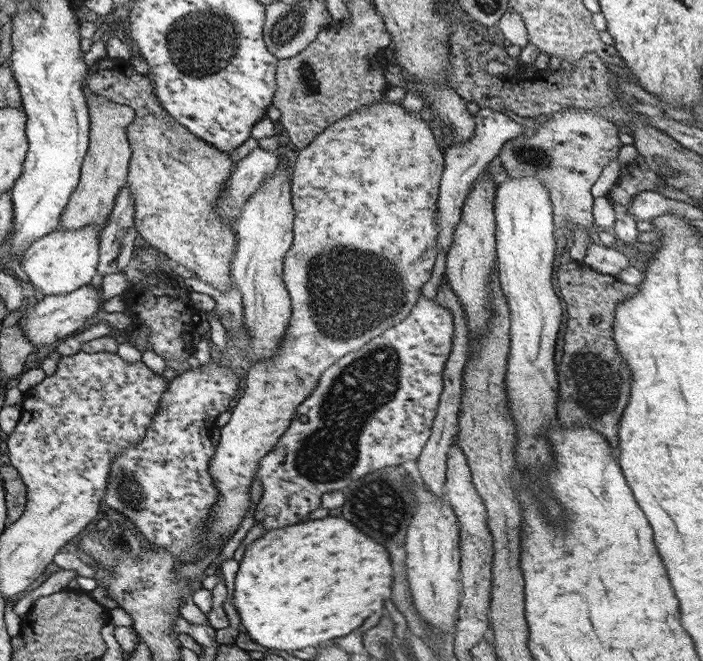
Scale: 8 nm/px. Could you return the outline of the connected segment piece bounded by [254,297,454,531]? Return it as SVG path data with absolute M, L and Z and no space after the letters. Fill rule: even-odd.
M419 297L416 306L410 310L410 314L403 322L397 323L393 328L384 330L382 335L378 335L377 338L372 338L372 341L364 344L361 350L346 354L338 362L328 366L321 374L318 387L304 402L297 405L288 430L285 430L284 434L278 439L273 451L268 452L268 455L260 460L258 471L256 471L256 479L262 481L263 492L254 513L256 523L259 521L259 524L266 531L269 531L302 522L302 519L306 520L306 517L310 516L310 512L320 506L322 495L326 491L345 490L354 480L360 480L360 478L364 478L364 476L376 472L376 470L401 466L407 460L417 461L426 441L430 438L431 428L437 413L438 403L440 402L440 395L443 392L442 373L444 373L444 365L446 365L446 361L448 361L451 354L453 331L454 324L450 310L444 308L440 302L436 302L436 298ZM276 480L292 480L292 482L302 484L306 490L302 490L300 494L290 494L286 490L276 490Z

